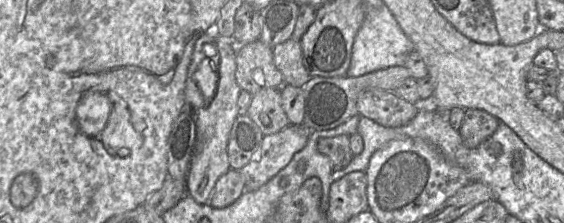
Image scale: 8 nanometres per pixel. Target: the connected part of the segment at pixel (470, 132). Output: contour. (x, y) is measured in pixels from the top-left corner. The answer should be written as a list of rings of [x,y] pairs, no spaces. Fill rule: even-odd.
[[[466,109],[459,133],[464,146],[469,149],[478,147],[497,130],[500,121],[480,109]]]

